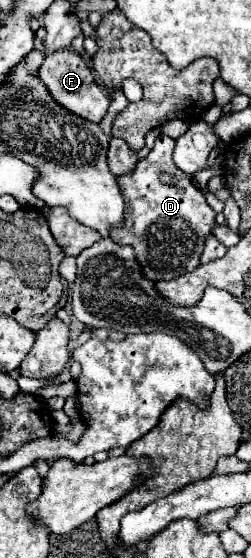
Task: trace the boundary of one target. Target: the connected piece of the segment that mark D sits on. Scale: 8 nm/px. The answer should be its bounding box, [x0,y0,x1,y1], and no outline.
[110,134,216,280]

